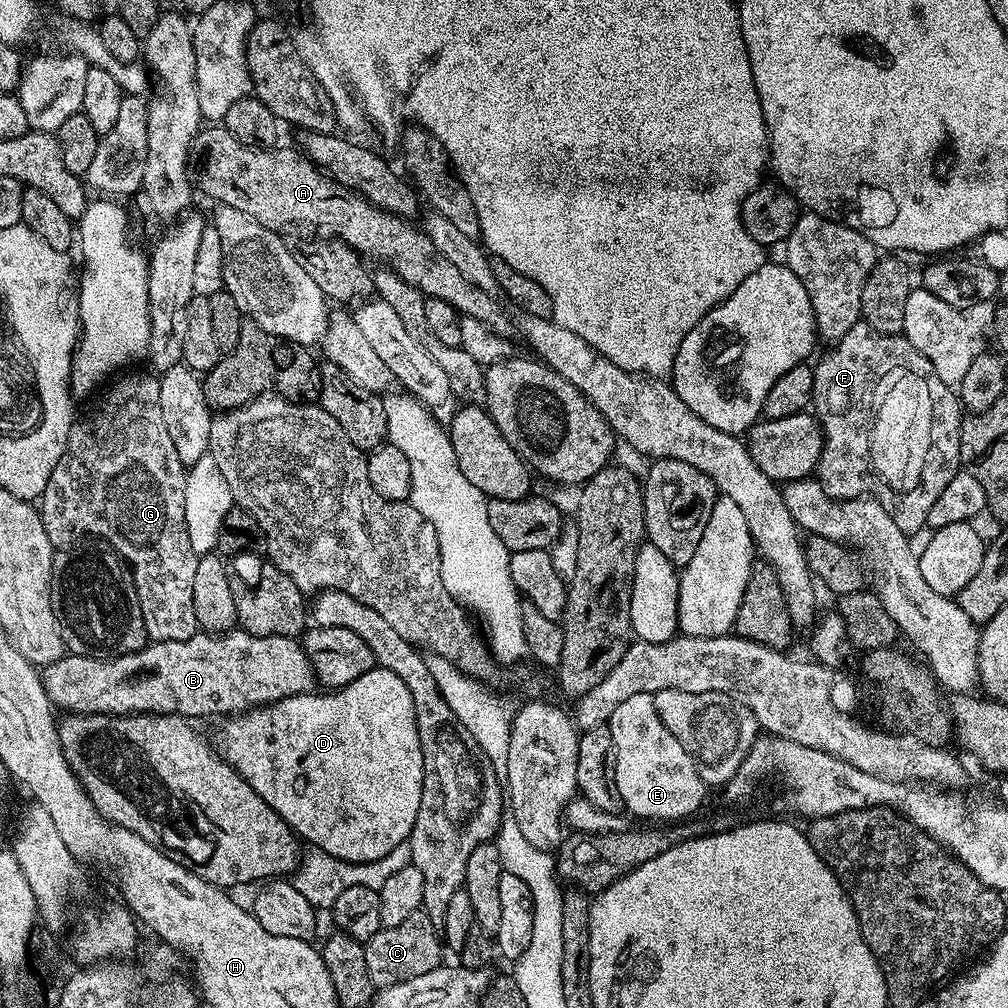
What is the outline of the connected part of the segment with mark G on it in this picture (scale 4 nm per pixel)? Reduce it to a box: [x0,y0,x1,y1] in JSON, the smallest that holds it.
[38,375,198,640]

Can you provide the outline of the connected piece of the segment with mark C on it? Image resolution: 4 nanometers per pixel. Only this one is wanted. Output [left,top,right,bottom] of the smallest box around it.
[364,910,442,990]

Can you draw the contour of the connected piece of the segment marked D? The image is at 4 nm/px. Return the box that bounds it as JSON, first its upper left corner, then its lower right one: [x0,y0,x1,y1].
[220,666,424,863]

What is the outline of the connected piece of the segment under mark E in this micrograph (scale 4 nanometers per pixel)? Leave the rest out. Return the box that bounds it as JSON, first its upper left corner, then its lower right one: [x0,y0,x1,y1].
[607,693,706,822]

